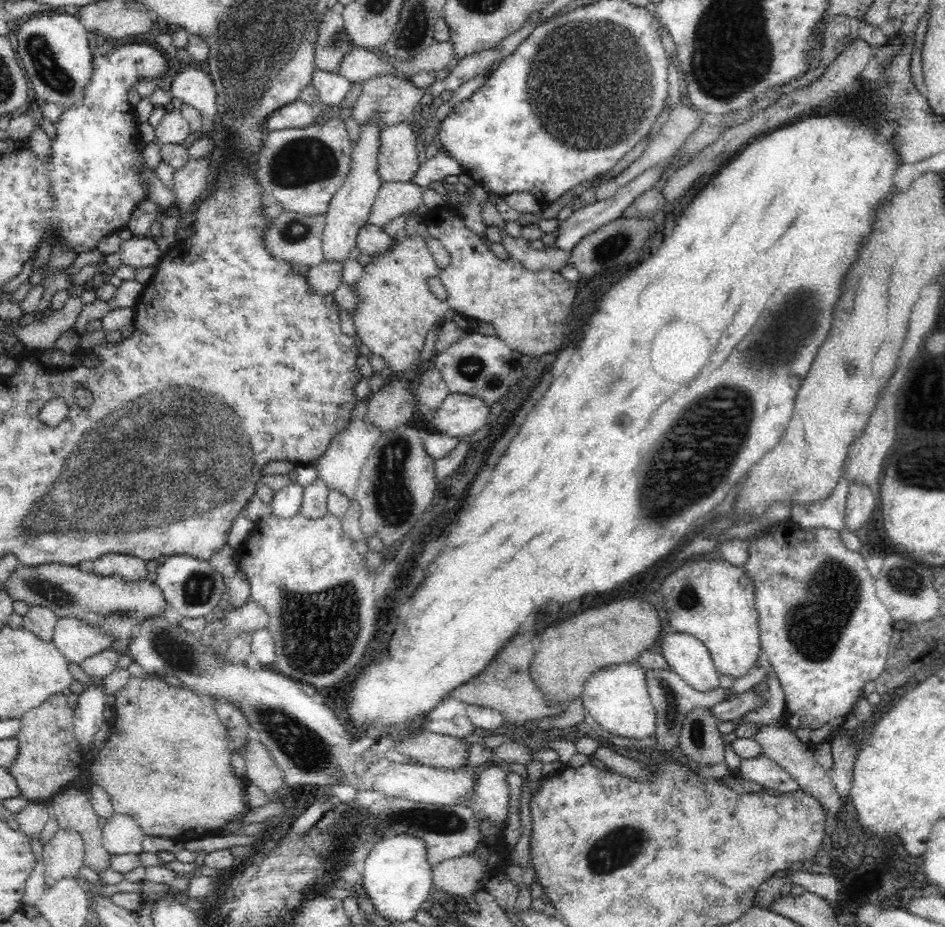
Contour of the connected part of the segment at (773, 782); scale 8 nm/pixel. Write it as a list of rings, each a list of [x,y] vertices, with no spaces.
[[[766,756],[741,760],[733,775],[746,781],[752,781],[757,785],[762,785],[770,791],[777,790],[783,793],[783,796],[795,794],[800,790],[796,780],[786,773],[780,765]]]

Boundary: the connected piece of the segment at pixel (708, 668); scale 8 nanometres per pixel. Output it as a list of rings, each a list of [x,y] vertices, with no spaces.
[[[680,632],[668,633],[661,644],[664,662],[689,687],[707,693],[718,688],[718,673],[706,646],[696,637]]]

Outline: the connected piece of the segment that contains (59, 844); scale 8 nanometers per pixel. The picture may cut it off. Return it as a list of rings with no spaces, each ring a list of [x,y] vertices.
[[[58,829],[54,837],[43,846],[43,861],[44,861],[44,883],[46,887],[51,887],[57,884],[60,879],[76,879],[78,870],[83,868],[84,843],[78,837],[78,833],[74,831],[64,831]]]

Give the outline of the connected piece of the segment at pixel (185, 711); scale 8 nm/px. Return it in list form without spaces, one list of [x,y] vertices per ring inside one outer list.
[[[150,676],[149,679],[138,679],[130,677],[128,684],[115,694],[116,703],[113,704],[115,716],[112,722],[111,733],[105,745],[97,752],[92,764],[91,775],[94,782],[99,788],[102,788],[111,799],[113,811],[121,816],[132,818],[138,827],[142,829],[142,833],[148,836],[157,836],[160,838],[169,838],[174,842],[184,842],[192,839],[207,837],[210,835],[222,836],[240,836],[244,834],[242,829],[248,825],[243,818],[250,811],[249,806],[245,803],[245,788],[246,781],[235,775],[231,765],[231,753],[226,740],[225,726],[218,718],[211,702],[202,703],[188,688],[180,689],[168,685],[162,678]]]

